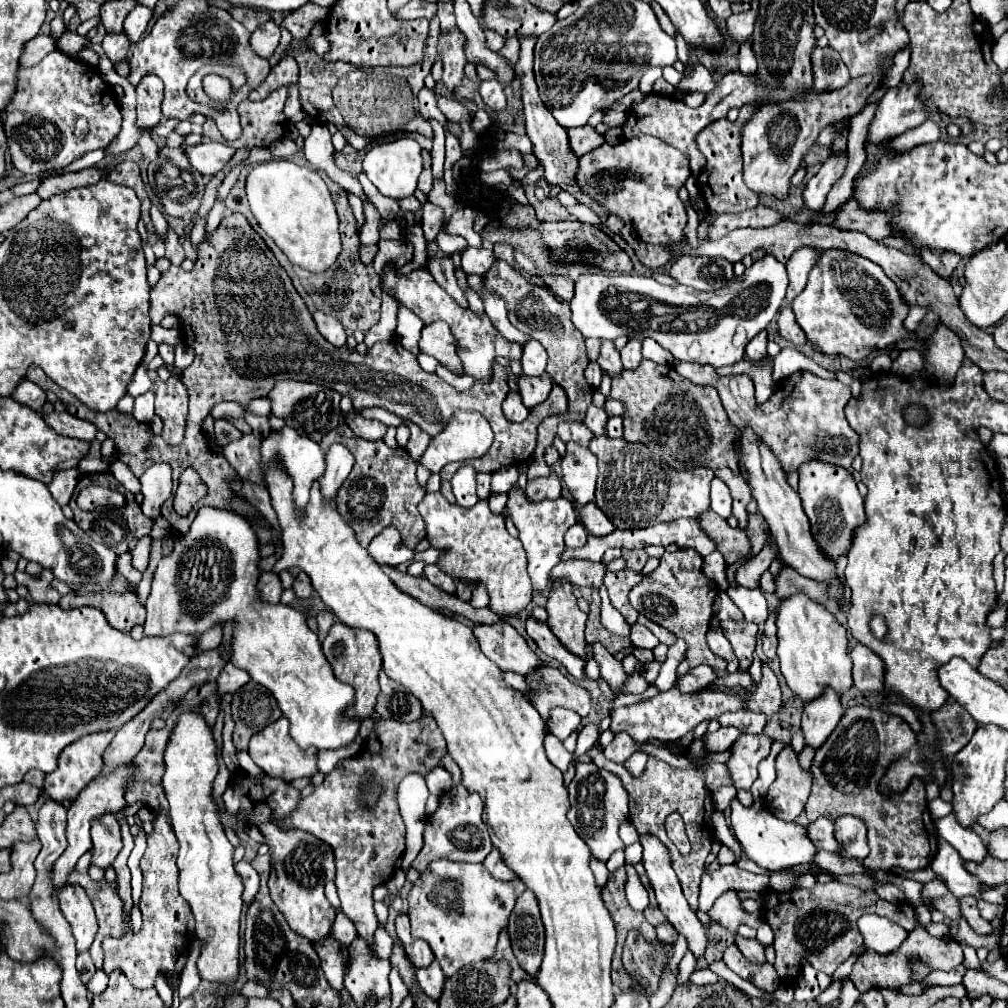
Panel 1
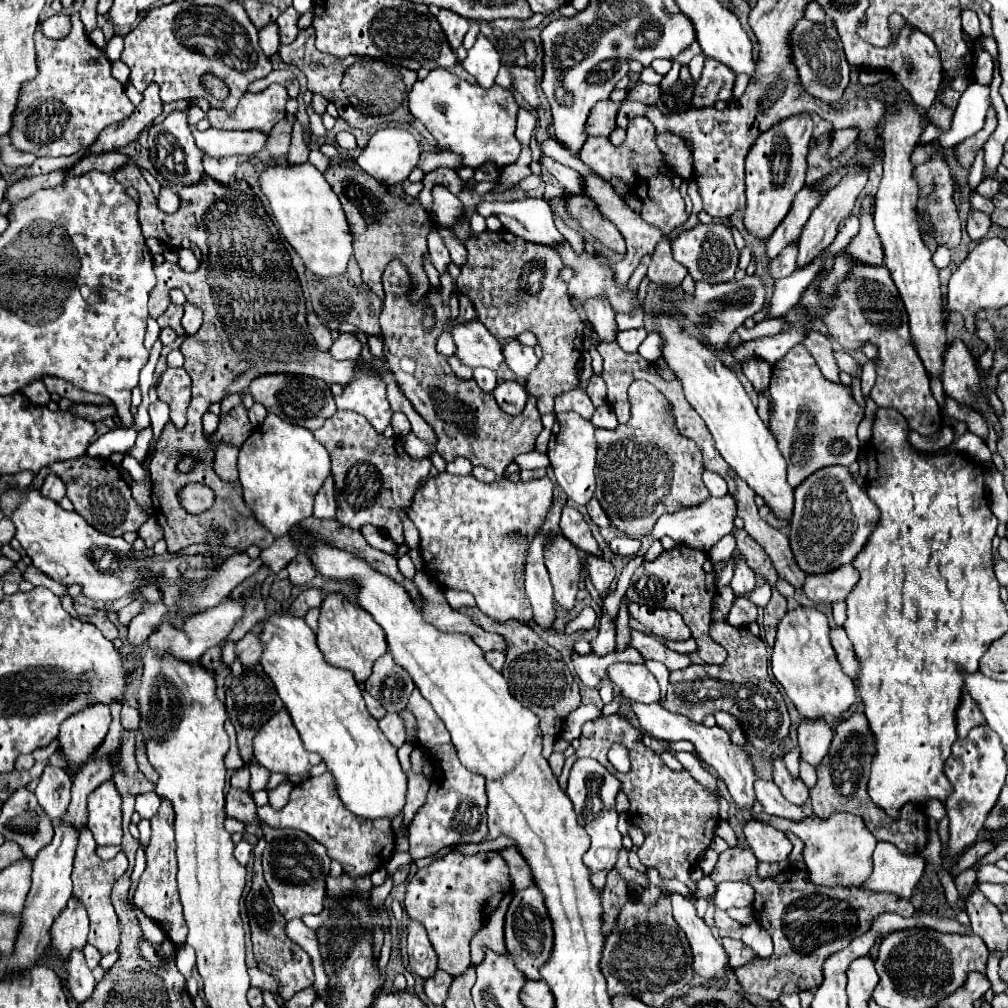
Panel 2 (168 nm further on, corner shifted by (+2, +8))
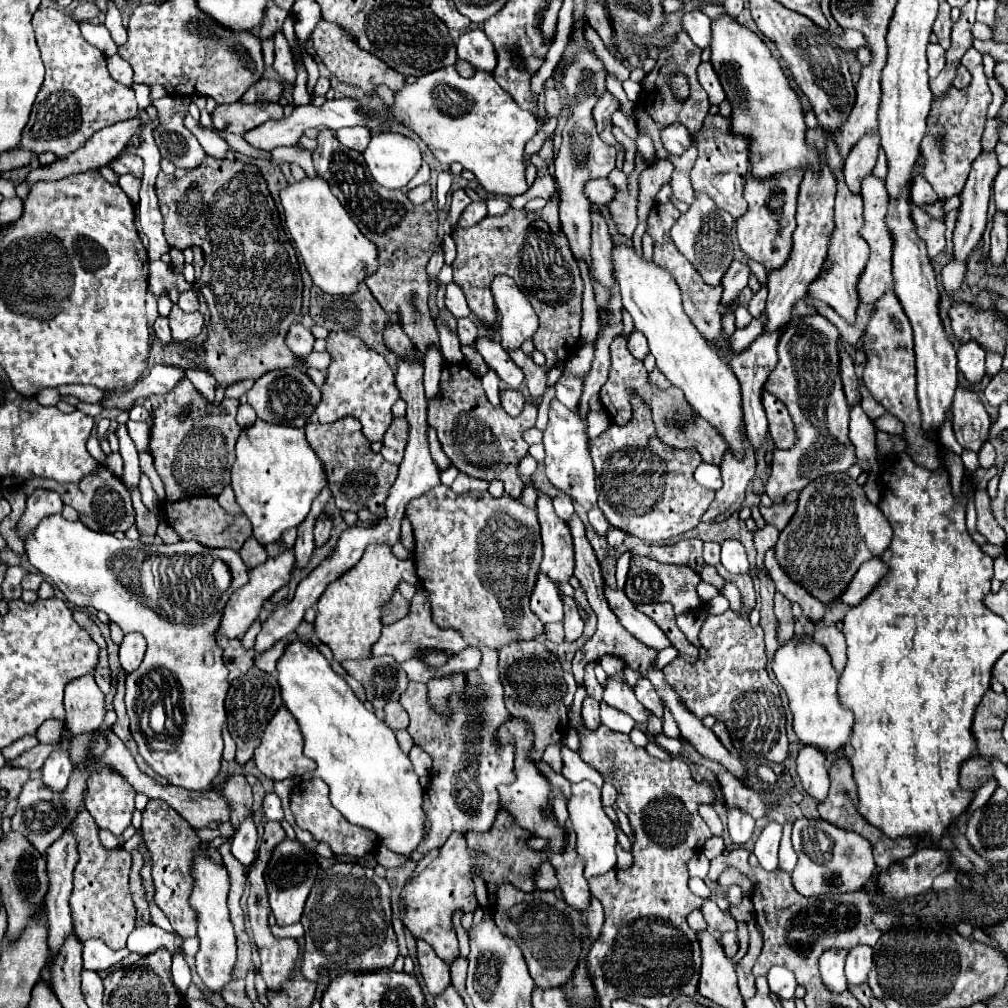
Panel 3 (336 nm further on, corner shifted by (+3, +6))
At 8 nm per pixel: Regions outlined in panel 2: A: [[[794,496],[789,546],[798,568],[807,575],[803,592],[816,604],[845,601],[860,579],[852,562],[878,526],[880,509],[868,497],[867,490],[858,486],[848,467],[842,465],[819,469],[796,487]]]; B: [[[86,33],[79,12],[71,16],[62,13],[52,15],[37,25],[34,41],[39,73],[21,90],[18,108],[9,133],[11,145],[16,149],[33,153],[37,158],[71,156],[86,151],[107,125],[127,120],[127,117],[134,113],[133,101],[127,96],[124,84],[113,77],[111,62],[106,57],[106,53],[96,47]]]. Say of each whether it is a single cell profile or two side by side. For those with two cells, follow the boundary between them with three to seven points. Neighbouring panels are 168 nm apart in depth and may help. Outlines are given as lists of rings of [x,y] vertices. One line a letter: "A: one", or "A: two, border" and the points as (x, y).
A: two, border (851, 564), (843, 564), (819, 575), (807, 576)
B: two, border (71, 16), (71, 28), (65, 36), (59, 38), (47, 36), (41, 30), (40, 23)

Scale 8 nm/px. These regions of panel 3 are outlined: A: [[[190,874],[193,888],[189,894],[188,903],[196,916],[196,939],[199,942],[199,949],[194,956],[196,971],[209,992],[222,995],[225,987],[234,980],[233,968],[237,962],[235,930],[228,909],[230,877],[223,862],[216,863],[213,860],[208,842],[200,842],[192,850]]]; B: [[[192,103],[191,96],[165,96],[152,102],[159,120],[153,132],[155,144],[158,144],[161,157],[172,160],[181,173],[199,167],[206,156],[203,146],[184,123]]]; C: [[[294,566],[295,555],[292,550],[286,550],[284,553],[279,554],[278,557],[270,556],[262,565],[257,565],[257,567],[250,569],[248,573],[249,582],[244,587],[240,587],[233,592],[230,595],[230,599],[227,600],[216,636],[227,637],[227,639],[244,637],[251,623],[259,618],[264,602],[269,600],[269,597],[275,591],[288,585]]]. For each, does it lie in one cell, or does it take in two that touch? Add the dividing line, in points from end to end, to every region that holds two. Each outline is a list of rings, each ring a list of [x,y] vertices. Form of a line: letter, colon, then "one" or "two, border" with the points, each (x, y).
A: one
B: one
C: one

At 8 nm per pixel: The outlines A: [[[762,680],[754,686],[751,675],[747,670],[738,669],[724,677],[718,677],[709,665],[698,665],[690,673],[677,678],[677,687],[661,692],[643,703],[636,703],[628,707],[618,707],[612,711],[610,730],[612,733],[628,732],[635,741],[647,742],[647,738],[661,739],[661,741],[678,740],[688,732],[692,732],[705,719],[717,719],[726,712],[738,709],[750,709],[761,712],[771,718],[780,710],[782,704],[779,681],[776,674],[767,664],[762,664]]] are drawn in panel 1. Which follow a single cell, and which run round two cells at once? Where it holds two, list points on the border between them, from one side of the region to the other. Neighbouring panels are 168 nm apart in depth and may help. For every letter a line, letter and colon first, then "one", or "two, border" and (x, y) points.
A: two, border (719, 677), (703, 691), (695, 694), (684, 693), (676, 688)

